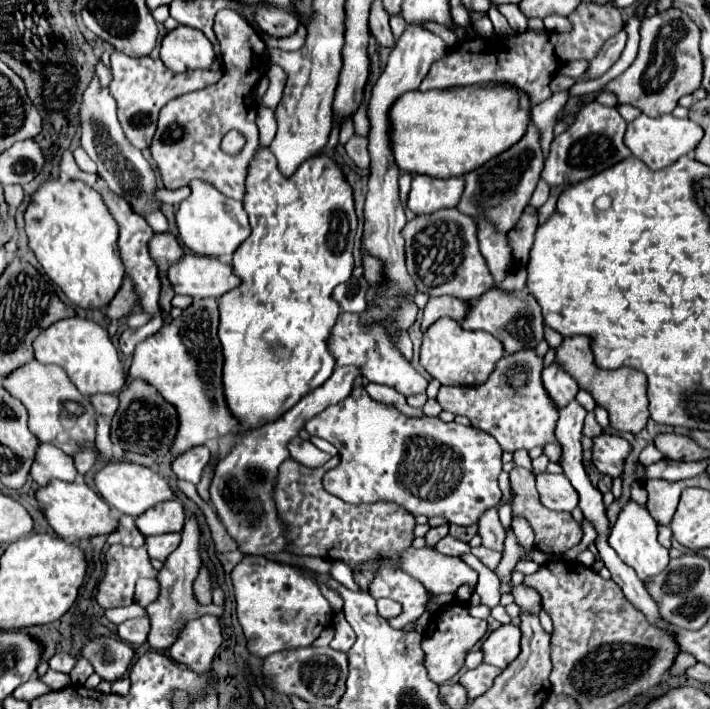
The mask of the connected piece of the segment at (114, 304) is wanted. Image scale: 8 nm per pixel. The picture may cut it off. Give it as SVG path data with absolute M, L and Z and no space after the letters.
M124 280L122 286L120 286L120 290L116 292L114 300L108 304L108 308L102 308L102 312L110 320L120 320L132 308L136 308L136 296L132 296L132 284L128 284L128 280Z

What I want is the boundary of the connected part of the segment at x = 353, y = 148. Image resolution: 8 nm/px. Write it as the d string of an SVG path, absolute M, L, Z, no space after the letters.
M354 134L350 140L348 140L348 144L346 144L346 152L348 152L348 156L354 160L354 164L358 166L358 168L368 168L368 160L370 160L370 156L368 156L368 140L364 138L364 136L358 136L358 134Z

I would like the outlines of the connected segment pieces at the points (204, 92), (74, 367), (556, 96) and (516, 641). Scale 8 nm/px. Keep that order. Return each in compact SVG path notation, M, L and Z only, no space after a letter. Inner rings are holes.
M218 12L214 34L220 44L220 56L224 62L222 78L212 86L170 100L160 112L158 130L150 150L166 188L180 188L192 180L204 180L224 196L242 200L248 160L252 160L258 146L254 86L266 74L270 62L266 44L260 34L236 12ZM232 128L240 130L246 138L244 148L234 156L224 154L220 148L222 136Z
M64 318L50 328L46 328L38 340L34 340L36 360L40 364L56 364L66 370L72 384L84 394L118 394L126 386L126 370L118 358L118 350L114 348L108 332L92 320L86 318Z
M554 92L548 100L532 108L532 122L542 130L542 148L544 148L544 158L548 156L550 142L552 142L552 128L556 124L556 114L558 110L566 104L568 92Z
M502 624L482 644L484 662L498 668L506 668L520 654L522 632L514 624Z

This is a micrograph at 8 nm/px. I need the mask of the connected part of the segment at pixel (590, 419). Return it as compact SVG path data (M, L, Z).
M588 412L586 422L584 422L584 436L588 436L588 438L596 438L596 436L600 436L600 434L602 434L600 424L596 422L594 414L592 414L592 412Z

